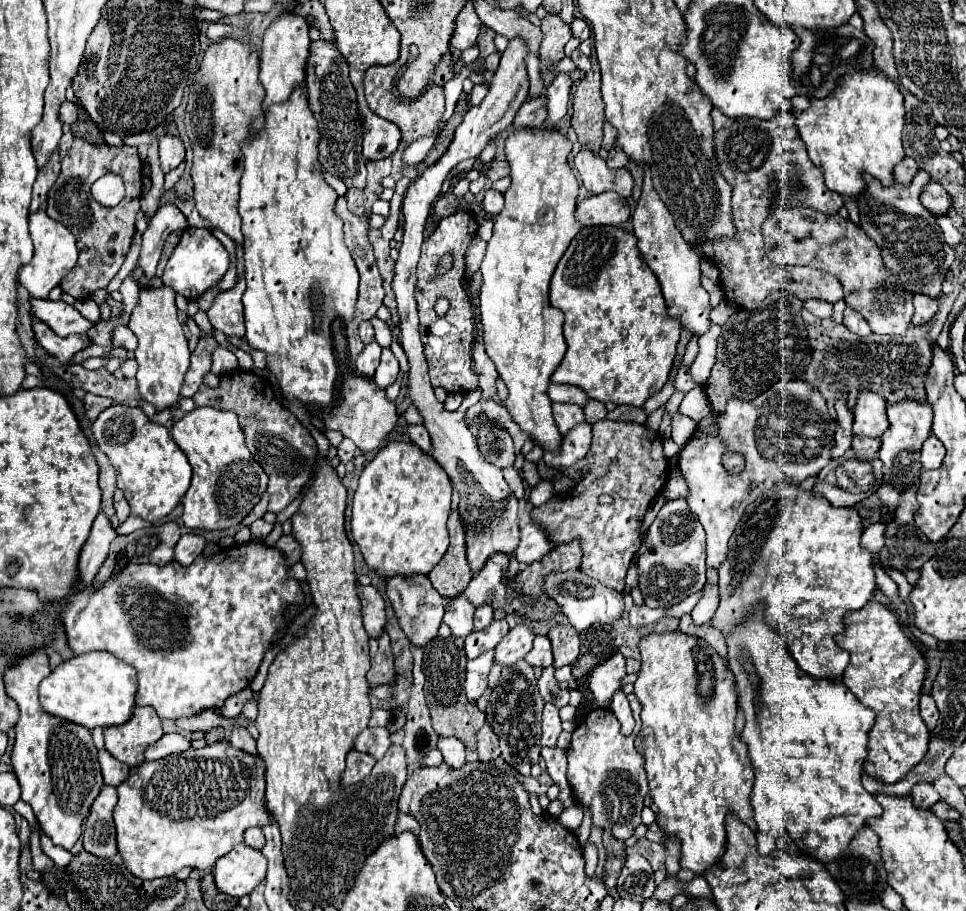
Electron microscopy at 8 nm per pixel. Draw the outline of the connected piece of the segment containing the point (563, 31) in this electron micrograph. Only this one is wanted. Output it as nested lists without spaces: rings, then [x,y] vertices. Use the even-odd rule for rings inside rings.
[[[547,13],[545,19],[541,21],[541,29],[543,29],[543,43],[541,43],[541,57],[545,61],[559,61],[565,57],[563,49],[567,45],[567,41],[571,39],[571,25],[567,25],[559,13]]]

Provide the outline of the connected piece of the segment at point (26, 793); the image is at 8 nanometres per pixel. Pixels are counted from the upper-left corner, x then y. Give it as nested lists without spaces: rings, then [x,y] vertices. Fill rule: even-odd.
[[[35,651],[13,669],[5,671],[7,695],[17,701],[21,711],[21,719],[15,727],[17,737],[11,763],[21,785],[21,799],[33,807],[41,829],[51,837],[53,845],[73,849],[81,837],[81,823],[103,787],[103,777],[91,731],[43,711],[37,687],[49,673],[51,669],[45,651]]]

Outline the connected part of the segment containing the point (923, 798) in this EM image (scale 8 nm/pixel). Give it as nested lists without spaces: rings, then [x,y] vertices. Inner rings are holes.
[[[917,783],[917,785],[911,789],[911,799],[913,799],[913,805],[915,805],[915,807],[931,809],[931,805],[935,805],[935,803],[939,801],[939,795],[937,795],[937,791],[933,789],[931,783]]]

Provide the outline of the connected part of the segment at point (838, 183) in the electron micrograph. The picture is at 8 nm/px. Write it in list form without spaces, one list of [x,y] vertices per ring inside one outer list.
[[[857,71],[857,73],[845,75],[843,81],[837,85],[835,93],[831,93],[825,99],[813,99],[811,107],[797,115],[795,125],[799,129],[803,143],[807,145],[807,153],[809,153],[811,161],[823,171],[825,185],[831,191],[857,201],[863,195],[863,191],[867,189],[865,173],[875,177],[877,181],[881,181],[887,187],[895,183],[893,167],[905,157],[905,149],[903,149],[903,141],[901,141],[903,127],[905,127],[905,107],[903,107],[903,93],[901,93],[899,85],[889,81],[883,73]]]

